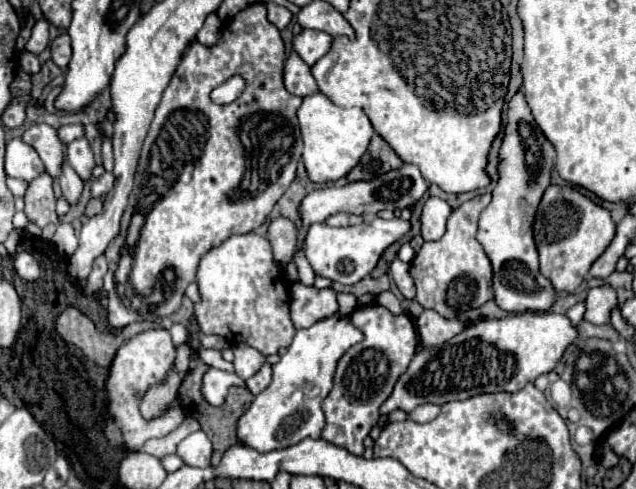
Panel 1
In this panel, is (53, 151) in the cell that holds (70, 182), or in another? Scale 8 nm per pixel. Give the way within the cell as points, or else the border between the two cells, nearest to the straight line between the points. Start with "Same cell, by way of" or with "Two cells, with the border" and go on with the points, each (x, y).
Two cells, with the border (56, 182), (58, 178), (61, 176), (63, 165), (66, 162)

